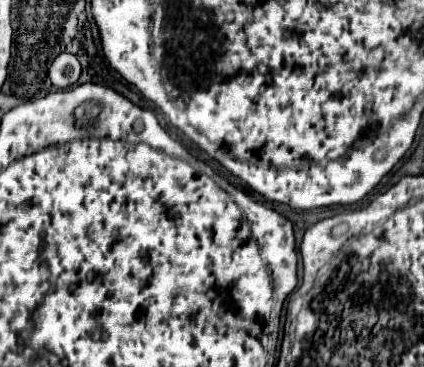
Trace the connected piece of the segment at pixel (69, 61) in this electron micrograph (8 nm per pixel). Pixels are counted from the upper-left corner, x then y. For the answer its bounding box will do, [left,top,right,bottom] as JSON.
[49,53,81,89]

